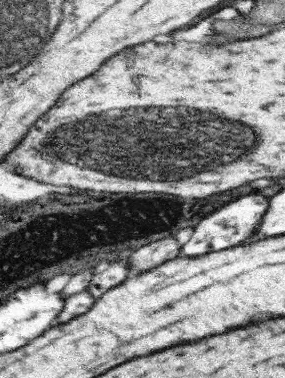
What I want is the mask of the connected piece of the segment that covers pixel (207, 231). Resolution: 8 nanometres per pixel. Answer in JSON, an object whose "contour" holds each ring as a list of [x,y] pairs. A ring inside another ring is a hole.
{"contour":[[[258,191],[228,201],[212,213],[202,217],[192,228],[192,234],[186,243],[180,246],[182,257],[200,257],[206,253],[219,252],[231,248],[252,236],[256,224],[260,224],[260,216],[268,208],[268,197]]]}

